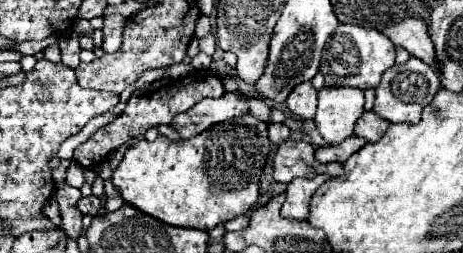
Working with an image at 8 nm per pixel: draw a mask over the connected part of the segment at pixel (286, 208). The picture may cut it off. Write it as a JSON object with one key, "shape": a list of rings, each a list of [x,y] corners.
{"shape":[[[317,175],[313,179],[295,179],[287,185],[287,191],[285,191],[285,203],[283,203],[283,217],[293,217],[293,219],[305,219],[309,217],[309,205],[311,205],[311,197],[313,193],[325,183],[329,181],[331,177],[325,177],[325,175]]]}

